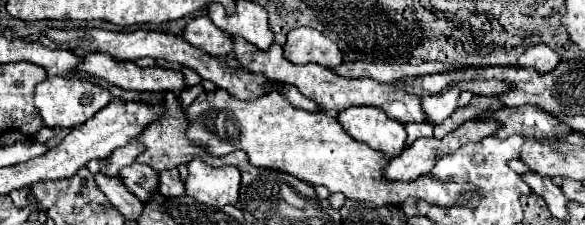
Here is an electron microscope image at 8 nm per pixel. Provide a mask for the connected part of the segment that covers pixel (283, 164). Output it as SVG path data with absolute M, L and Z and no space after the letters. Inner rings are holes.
M214 90L214 92L204 92L200 94L192 106L188 106L186 116L190 120L190 128L188 128L188 138L196 140L196 144L200 144L202 148L206 148L212 156L226 156L234 150L242 150L248 154L250 164L256 168L272 168L278 172L286 172L292 174L312 186L326 186L330 192L342 192L346 198L352 200L364 200L364 202L372 202L376 206L388 206L388 204L402 204L408 198L416 198L416 200L426 200L430 204L436 206L450 206L450 204L468 204L470 208L476 208L476 204L480 202L480 190L474 184L456 184L456 182L438 182L436 178L432 178L432 174L424 174L414 182L390 182L382 176L382 170L388 166L388 158L382 152L376 152L372 148L368 148L362 142L356 142L352 136L348 136L344 132L344 128L340 126L340 122L330 116L328 112L318 112L318 114L310 114L306 110L294 108L282 94L268 92L266 96L260 96L256 100L238 100L234 96L230 96L226 90ZM212 110L212 122L206 122L206 114ZM470 194L468 200L464 200L464 196Z

